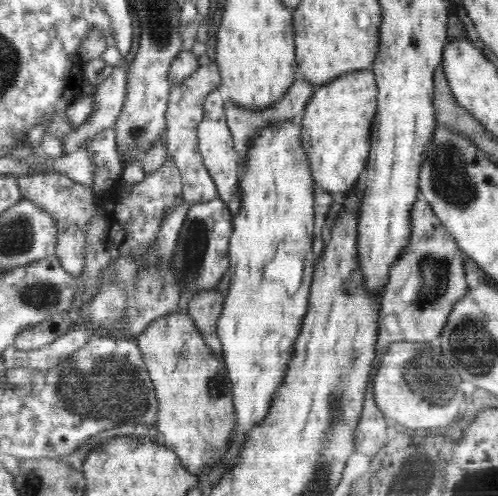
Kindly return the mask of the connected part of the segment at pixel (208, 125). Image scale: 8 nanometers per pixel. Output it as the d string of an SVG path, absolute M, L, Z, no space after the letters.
M214 89L204 100L204 114L202 122L198 124L197 139L199 152L202 155L204 166L208 169L212 180L214 181L217 198L230 204L234 200L234 192L238 190L239 184L239 157L233 145L233 138L230 127L225 115L225 101L220 95L218 89Z

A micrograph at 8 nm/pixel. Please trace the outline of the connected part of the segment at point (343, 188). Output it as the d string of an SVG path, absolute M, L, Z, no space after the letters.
M370 68L347 72L311 94L301 119L301 143L315 183L343 197L356 187L371 147L372 123L377 107L378 87Z

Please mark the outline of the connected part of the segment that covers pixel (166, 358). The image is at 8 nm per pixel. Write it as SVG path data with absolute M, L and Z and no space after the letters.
M179 310L150 322L150 326L146 326L146 330L136 339L157 397L157 426L161 442L177 454L190 474L198 477L208 466L214 466L226 458L226 448L237 430L233 389L226 366L214 357L211 348L196 330L193 318Z

